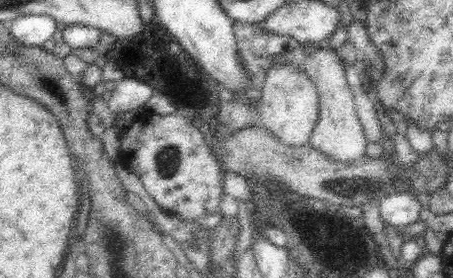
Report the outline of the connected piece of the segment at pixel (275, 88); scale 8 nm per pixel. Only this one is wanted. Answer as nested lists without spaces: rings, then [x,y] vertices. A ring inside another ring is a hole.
[[[292,63],[272,66],[265,73],[264,87],[260,92],[260,103],[258,103],[261,111],[260,125],[284,145],[292,147],[309,145],[310,135],[320,119],[320,104],[316,87],[310,78]]]

